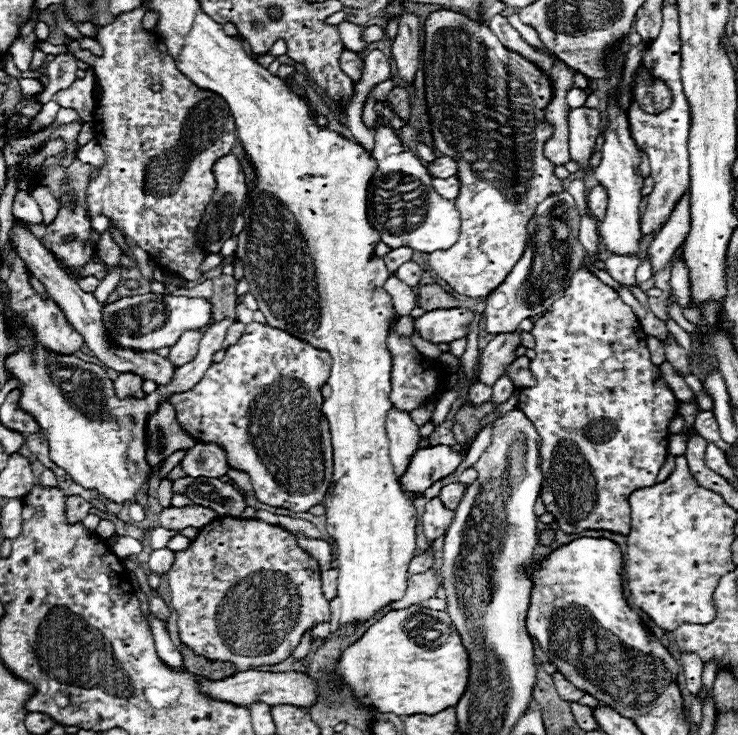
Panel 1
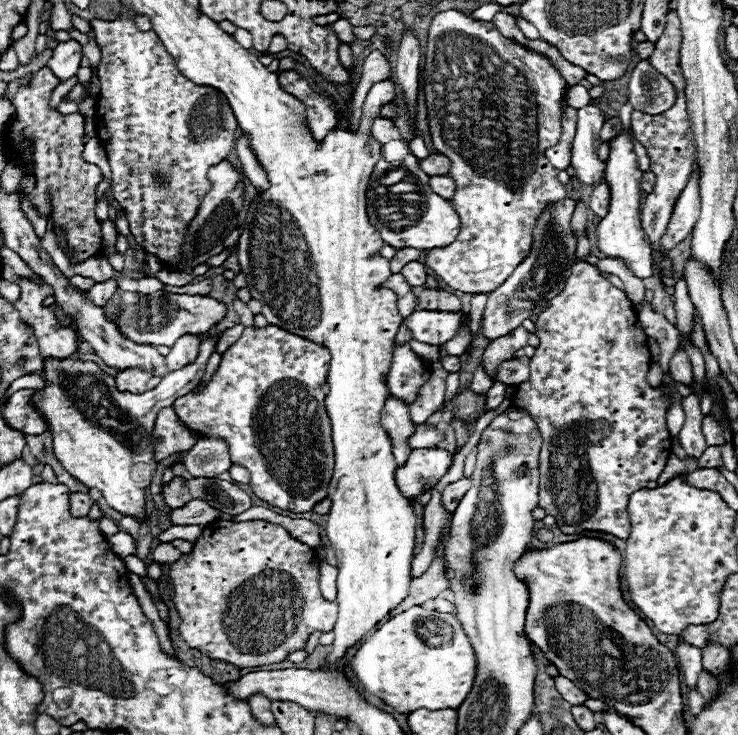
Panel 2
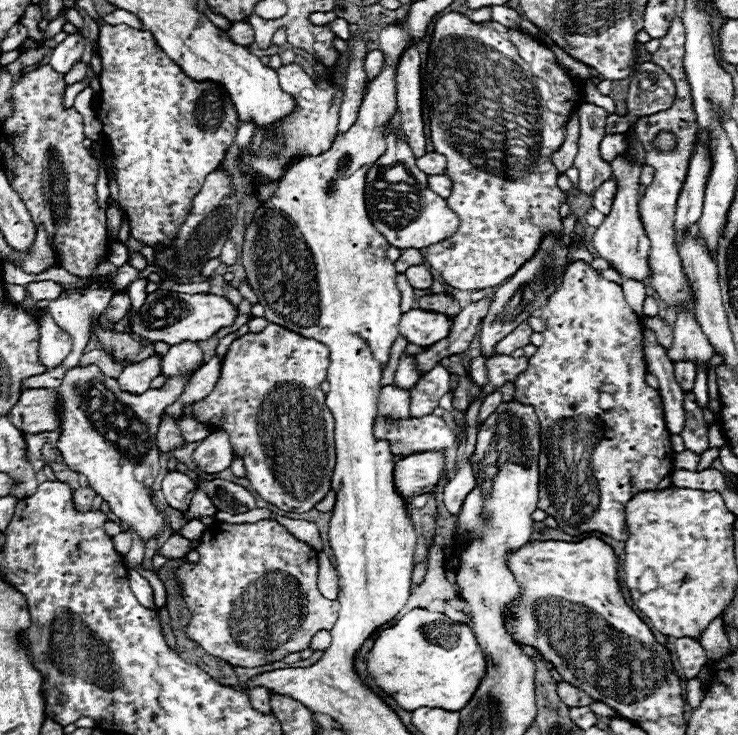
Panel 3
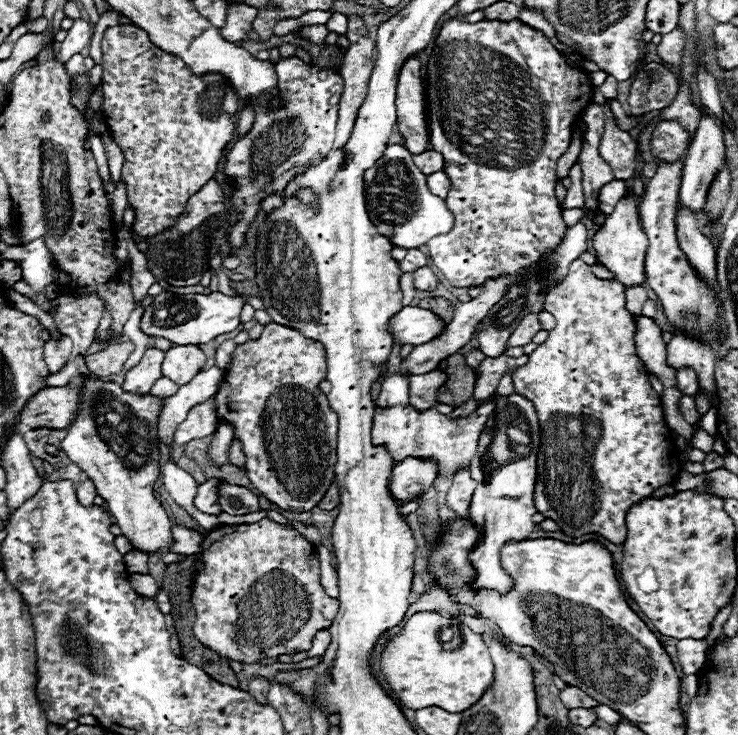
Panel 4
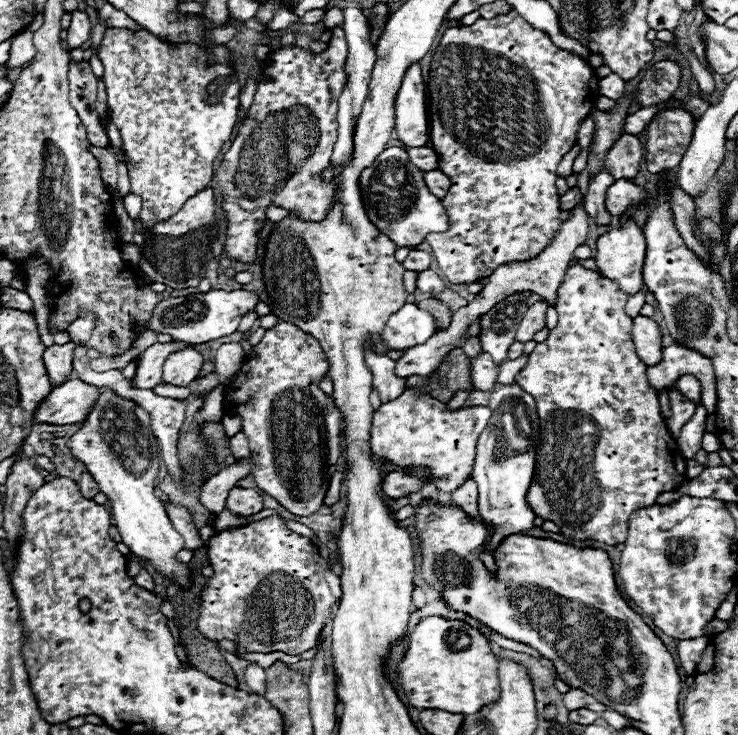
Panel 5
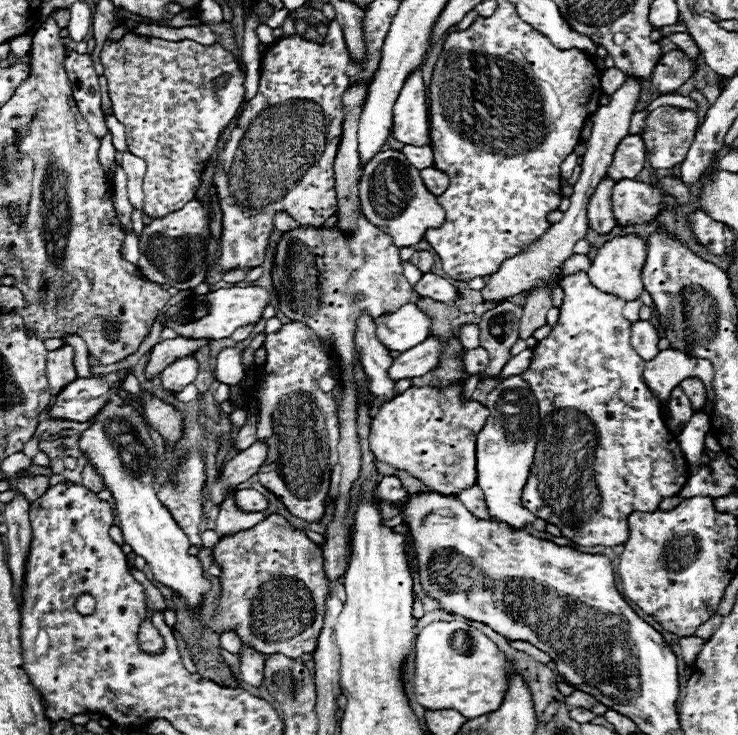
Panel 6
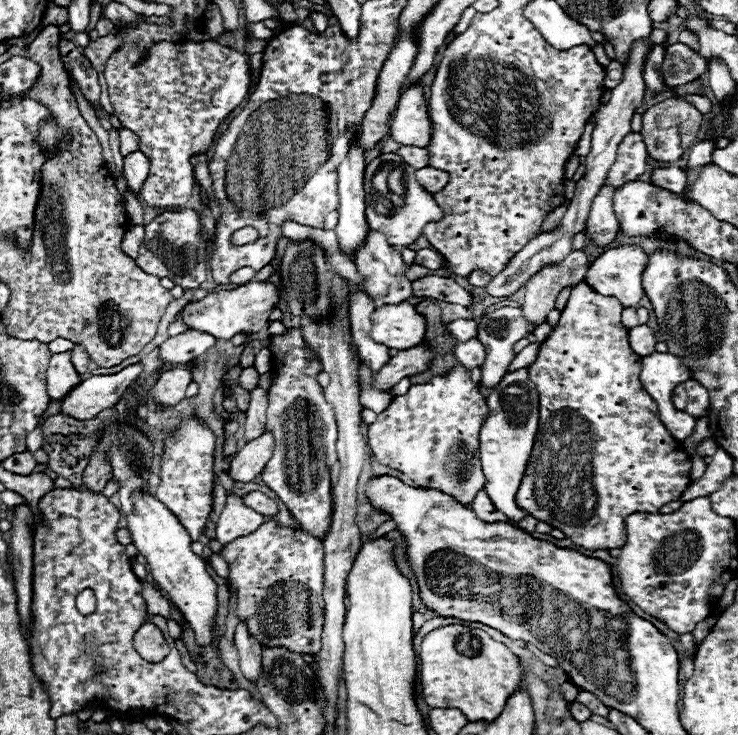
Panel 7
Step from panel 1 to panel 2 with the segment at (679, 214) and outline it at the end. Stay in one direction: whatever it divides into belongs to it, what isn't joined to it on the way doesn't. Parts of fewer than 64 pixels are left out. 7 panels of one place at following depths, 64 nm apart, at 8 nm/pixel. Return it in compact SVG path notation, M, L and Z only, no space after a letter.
M698 172L690 174L690 180L676 202L672 218L668 222L666 234L660 240L660 250L668 254L676 244L680 244L694 228L700 216L700 198L698 198Z

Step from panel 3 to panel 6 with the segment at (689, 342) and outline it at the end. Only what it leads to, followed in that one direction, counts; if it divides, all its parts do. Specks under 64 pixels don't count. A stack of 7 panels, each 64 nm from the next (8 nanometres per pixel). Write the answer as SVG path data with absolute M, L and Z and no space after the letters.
M668 348L668 350L662 350L654 360L646 362L644 380L646 380L648 388L652 390L652 394L660 400L660 404L668 402L670 392L684 378L702 380L707 392L704 410L706 413L711 413L715 397L714 388L712 388L714 368L712 368L712 364L708 360L694 358L694 356L688 356L688 354L680 352L680 350Z

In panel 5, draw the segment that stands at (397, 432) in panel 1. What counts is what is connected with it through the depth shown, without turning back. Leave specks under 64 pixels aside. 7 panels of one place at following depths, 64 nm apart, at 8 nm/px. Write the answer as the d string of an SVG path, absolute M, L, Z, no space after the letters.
M368 346L366 364L374 376L372 386L378 390L382 404L396 400L406 392L406 378L394 374L394 360L390 360L386 354L374 354Z

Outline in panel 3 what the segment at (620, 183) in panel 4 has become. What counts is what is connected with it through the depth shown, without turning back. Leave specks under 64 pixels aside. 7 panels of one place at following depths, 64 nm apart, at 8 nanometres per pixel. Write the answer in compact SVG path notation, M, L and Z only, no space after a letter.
M608 180L608 182L600 184L600 186L594 190L594 196L592 196L592 208L606 216L606 214L610 212L610 208L612 208L614 194L616 194L616 182Z

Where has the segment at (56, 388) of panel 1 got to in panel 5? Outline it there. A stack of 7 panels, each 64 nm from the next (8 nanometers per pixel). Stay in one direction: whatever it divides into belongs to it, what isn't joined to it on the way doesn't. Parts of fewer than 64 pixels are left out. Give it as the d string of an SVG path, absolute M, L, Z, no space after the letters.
M102 388L96 404L88 412L88 416L84 418L78 432L66 442L66 446L70 448L72 456L84 464L88 474L96 480L100 492L108 498L108 502L112 506L112 516L114 516L116 526L122 534L122 542L130 546L132 554L148 558L150 562L154 562L156 570L160 570L168 578L174 578L178 584L186 586L188 584L188 568L186 568L186 564L180 564L174 560L174 554L182 550L184 540L172 528L168 512L154 492L156 484L158 484L158 472L160 472L162 458L160 458L160 444L154 438L148 412L144 408L140 408L136 402L116 396L116 392L112 392L110 388Z

